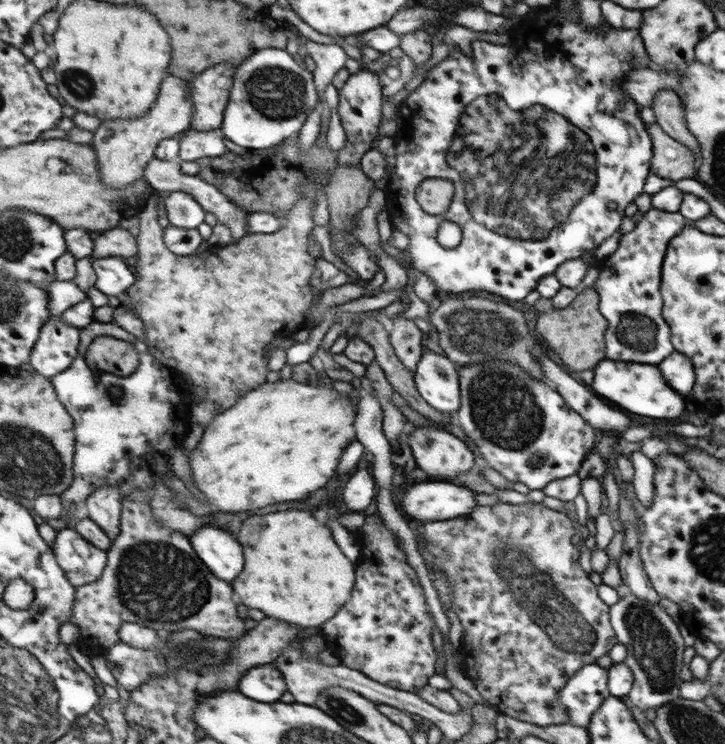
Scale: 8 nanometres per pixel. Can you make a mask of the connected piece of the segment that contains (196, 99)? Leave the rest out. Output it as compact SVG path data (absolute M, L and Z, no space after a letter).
M221 64L204 70L193 82L168 74L155 104L140 117L103 121L96 130L93 146L98 152L101 182L110 190L125 190L146 180L149 162L156 156L161 141L193 129L209 132L221 128L228 108L237 67Z

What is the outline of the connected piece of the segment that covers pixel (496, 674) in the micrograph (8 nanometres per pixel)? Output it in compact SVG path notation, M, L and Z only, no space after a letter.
M527 501L522 504L510 505L509 503L497 502L489 506L475 506L471 512L461 517L422 522L416 527L416 532L420 536L424 550L432 554L432 566L429 567L440 570L449 583L450 608L458 617L463 630L461 645L456 650L461 656L461 671L473 683L481 698L487 700L489 704L493 704L497 714L506 715L537 727L545 728L550 725L567 723L568 718L565 716L565 710L558 703L557 693L577 673L577 670L586 665L593 665L599 657L607 655L609 650L612 650L612 647L618 643L615 631L612 626L609 626L611 613L608 608L610 606L599 597L599 592L595 592L595 584L591 584L587 574L583 570L579 570L578 551L571 544L573 526L571 526L569 518L565 516L565 513L544 507L541 503Z

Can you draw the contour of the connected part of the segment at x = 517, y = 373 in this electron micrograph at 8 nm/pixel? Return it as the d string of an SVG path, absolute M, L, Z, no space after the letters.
M509 361L479 362L477 366L456 368L459 374L460 408L457 422L473 442L485 462L509 482L521 482L531 490L542 490L552 480L575 475L583 456L593 446L593 428L547 384L529 378L522 368Z

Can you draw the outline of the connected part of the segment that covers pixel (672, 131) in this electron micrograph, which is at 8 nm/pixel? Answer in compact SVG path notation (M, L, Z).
M671 88L658 90L650 106L655 120L673 139L685 143L692 149L695 157L699 158L699 145L697 139L689 132L684 117L684 108L679 97Z

